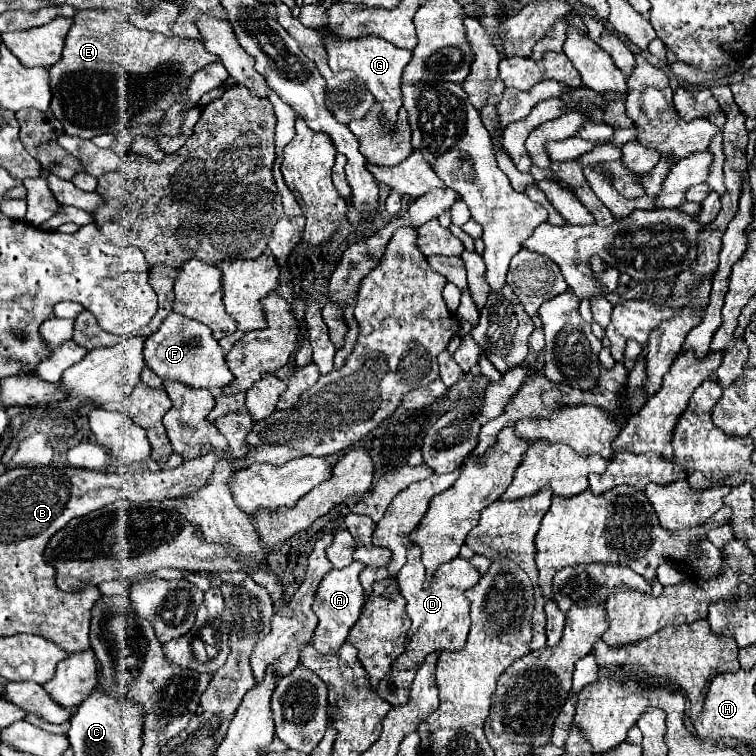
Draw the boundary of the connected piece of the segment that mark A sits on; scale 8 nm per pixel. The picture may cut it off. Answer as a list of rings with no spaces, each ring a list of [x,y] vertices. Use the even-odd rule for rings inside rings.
[[[353,561],[349,567],[333,569],[321,579],[321,583],[317,587],[315,603],[313,603],[313,611],[319,617],[319,625],[313,633],[313,643],[315,643],[315,649],[319,653],[337,651],[341,647],[341,643],[345,643],[351,627],[357,623],[357,619],[363,611],[363,605],[365,605],[365,593],[363,593],[361,583],[359,583],[359,573],[363,567],[365,565]]]

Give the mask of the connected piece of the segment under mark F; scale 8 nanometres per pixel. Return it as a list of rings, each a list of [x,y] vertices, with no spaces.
[[[171,313],[161,327],[151,333],[145,341],[145,361],[151,371],[155,371],[161,379],[185,383],[191,389],[223,389],[229,381],[233,381],[233,373],[227,367],[225,353],[217,339],[211,335],[209,327],[191,321],[183,315]]]

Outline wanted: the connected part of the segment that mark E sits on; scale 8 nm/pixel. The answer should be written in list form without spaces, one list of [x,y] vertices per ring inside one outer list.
[[[83,9],[75,13],[75,23],[67,35],[63,57],[55,63],[51,73],[51,111],[63,123],[67,135],[77,135],[91,139],[101,133],[119,133],[125,127],[141,127],[157,123],[173,103],[185,103],[185,89],[191,83],[191,77],[201,67],[219,61],[217,55],[209,53],[199,41],[165,37],[161,33],[151,33],[137,29],[127,21],[125,15],[117,11],[97,11]]]

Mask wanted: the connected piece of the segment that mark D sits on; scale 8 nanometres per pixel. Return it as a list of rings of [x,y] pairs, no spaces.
[[[411,545],[407,551],[407,563],[397,573],[397,581],[401,587],[401,595],[407,599],[407,615],[411,617],[411,629],[407,633],[405,651],[393,663],[395,671],[419,669],[425,657],[433,651],[459,651],[465,645],[469,633],[469,601],[465,597],[465,589],[473,587],[481,575],[473,567],[469,559],[455,557],[449,563],[437,567],[435,575],[421,575],[421,549]]]

